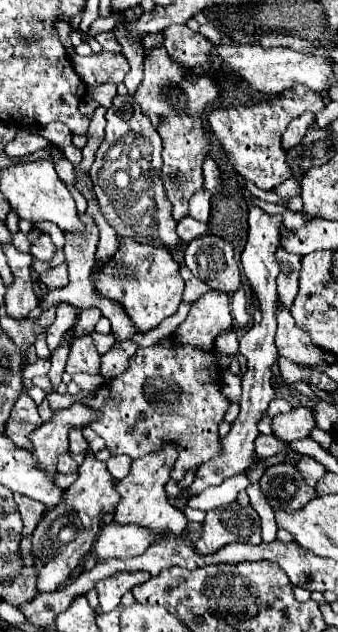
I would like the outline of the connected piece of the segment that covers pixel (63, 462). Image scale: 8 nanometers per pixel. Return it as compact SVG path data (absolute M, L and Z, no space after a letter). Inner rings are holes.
M70 453L58 457L58 473L68 475L68 473L76 473L76 469L78 469L78 465L76 465L76 461L70 457Z

